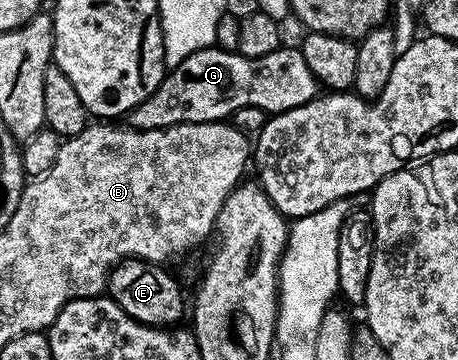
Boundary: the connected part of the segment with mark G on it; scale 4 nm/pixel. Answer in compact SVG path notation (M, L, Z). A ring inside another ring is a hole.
M210 47L195 51L183 63L172 66L153 94L127 114L127 121L135 129L166 129L172 125L225 121L239 107L248 105L257 105L272 115L299 107L318 93L319 82L311 75L300 48L282 47L271 51L271 55L244 57L236 51Z

